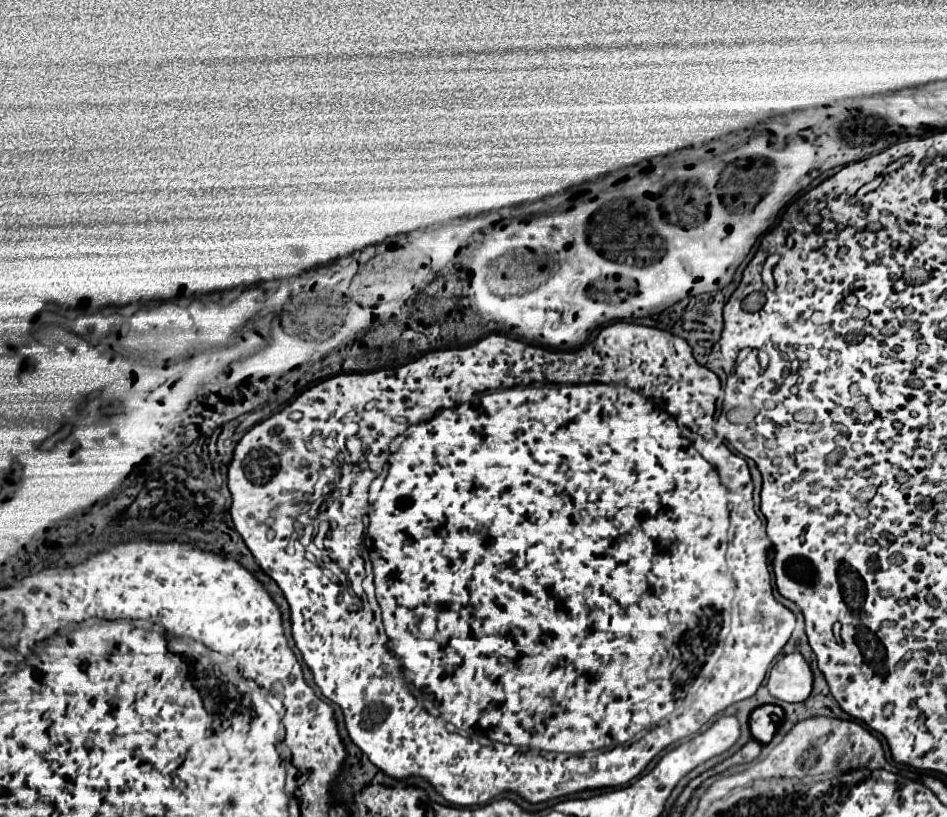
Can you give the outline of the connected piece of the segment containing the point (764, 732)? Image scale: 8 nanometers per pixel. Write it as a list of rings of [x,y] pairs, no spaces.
[[[777,705],[757,707],[749,717],[749,727],[751,727],[753,739],[757,739],[763,745],[769,743],[781,721],[783,721],[783,711]]]

